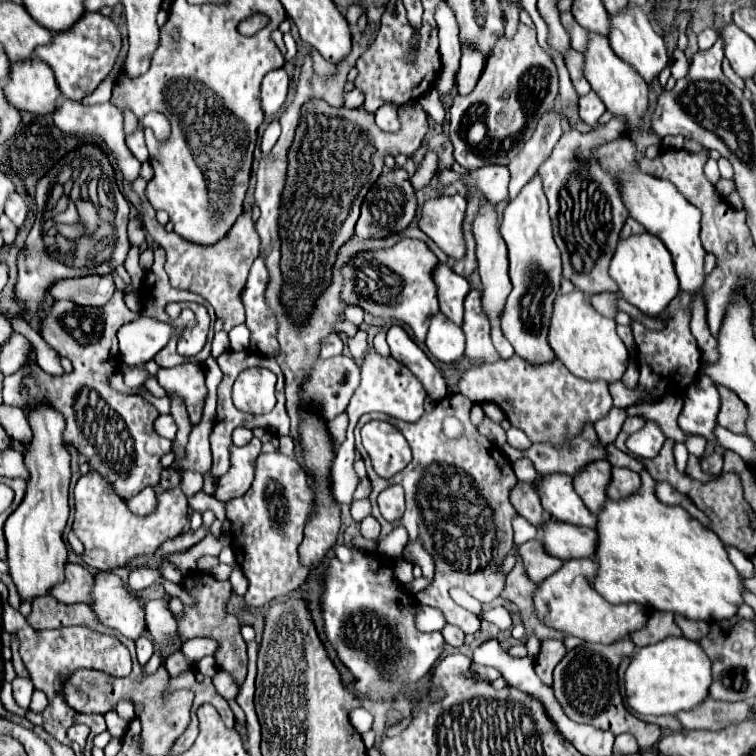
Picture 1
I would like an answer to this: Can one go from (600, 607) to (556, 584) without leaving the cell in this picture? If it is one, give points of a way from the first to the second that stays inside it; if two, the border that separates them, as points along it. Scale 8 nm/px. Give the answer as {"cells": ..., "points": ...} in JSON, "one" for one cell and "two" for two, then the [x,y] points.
{"cells":"one","points":[[577,597]]}

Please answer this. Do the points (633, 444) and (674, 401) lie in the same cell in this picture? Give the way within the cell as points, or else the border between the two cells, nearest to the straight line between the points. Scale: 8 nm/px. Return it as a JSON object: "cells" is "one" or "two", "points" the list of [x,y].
{"cells":"two","points":[[645,421],[654,421],[656,424],[658,424],[660,430],[662,430],[664,436],[667,439]]}

